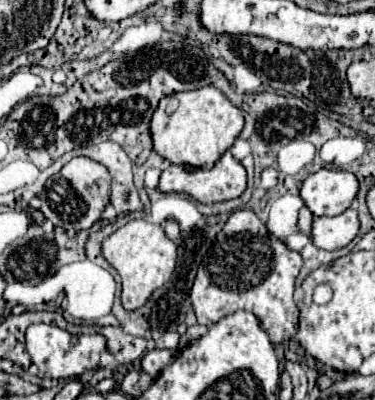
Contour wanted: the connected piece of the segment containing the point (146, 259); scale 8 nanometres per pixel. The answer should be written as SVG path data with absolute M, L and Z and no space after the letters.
M132 219L102 241L102 257L118 271L122 281L122 307L132 311L142 307L142 303L170 279L170 271L174 271L176 263L176 245L166 237L160 225Z

